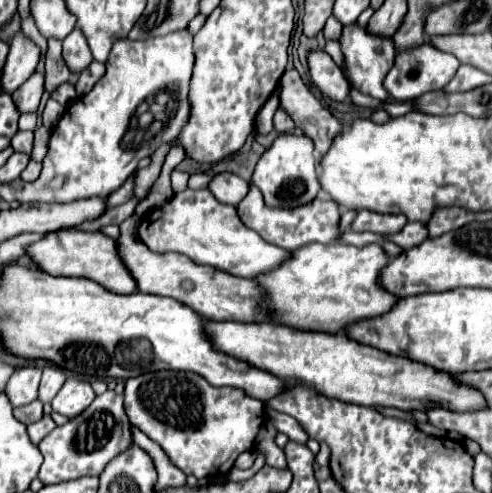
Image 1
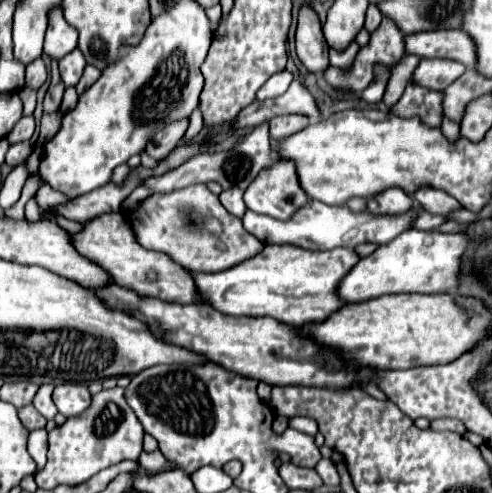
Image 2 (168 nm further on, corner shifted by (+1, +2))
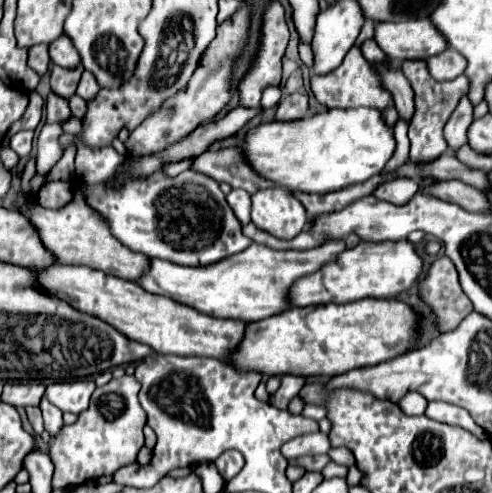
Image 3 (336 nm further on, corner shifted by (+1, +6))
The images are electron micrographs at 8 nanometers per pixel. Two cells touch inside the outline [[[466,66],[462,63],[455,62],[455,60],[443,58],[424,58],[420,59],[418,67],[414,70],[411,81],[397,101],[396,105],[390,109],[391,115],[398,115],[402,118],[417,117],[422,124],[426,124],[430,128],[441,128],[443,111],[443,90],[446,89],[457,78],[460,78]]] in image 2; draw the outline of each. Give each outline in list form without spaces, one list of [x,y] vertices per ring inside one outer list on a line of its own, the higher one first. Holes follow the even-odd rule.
[[[424,58],[420,59],[418,67],[414,70],[411,82],[429,90],[443,91],[460,78],[465,70],[466,66],[455,60]]]
[[[411,81],[397,101],[396,105],[389,111],[391,115],[402,118],[417,117],[422,124],[430,128],[441,128],[443,111],[443,91],[429,90],[418,86]]]

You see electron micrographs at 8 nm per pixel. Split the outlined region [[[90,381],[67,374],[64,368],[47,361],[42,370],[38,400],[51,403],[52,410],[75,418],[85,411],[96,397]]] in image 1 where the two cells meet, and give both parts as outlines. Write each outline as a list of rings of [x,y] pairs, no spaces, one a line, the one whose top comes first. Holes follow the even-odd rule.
[[[47,361],[42,370],[42,378],[40,380],[38,400],[43,403],[52,403],[53,398],[67,379],[67,372],[64,368],[56,366]]]
[[[67,376],[65,384],[52,400],[52,410],[69,419],[79,416],[96,397],[91,387],[90,381],[86,379]]]

